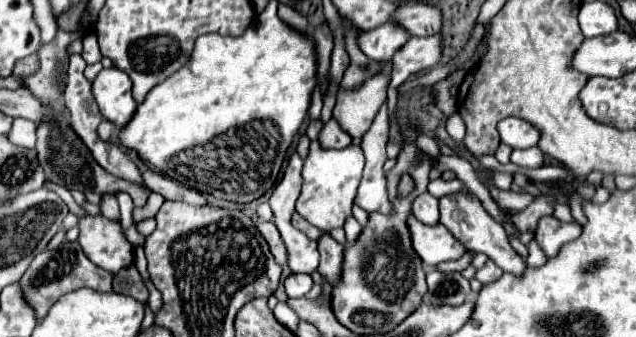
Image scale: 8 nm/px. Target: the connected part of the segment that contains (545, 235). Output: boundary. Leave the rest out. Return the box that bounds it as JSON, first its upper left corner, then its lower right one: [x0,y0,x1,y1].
[535,216,583,258]

